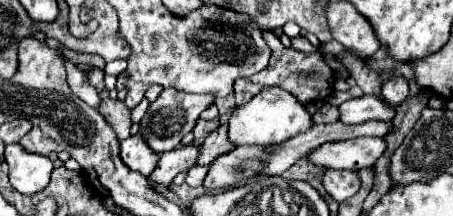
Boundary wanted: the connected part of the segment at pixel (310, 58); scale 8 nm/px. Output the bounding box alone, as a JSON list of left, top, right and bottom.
[235,31,333,105]

